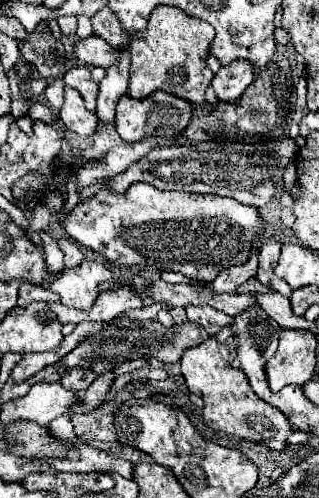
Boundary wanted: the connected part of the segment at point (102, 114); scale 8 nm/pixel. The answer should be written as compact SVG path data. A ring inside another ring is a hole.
M121 49L121 59L117 67L109 67L107 75L99 83L97 97L97 117L101 123L115 123L115 107L117 101L127 95L129 89L129 51Z

